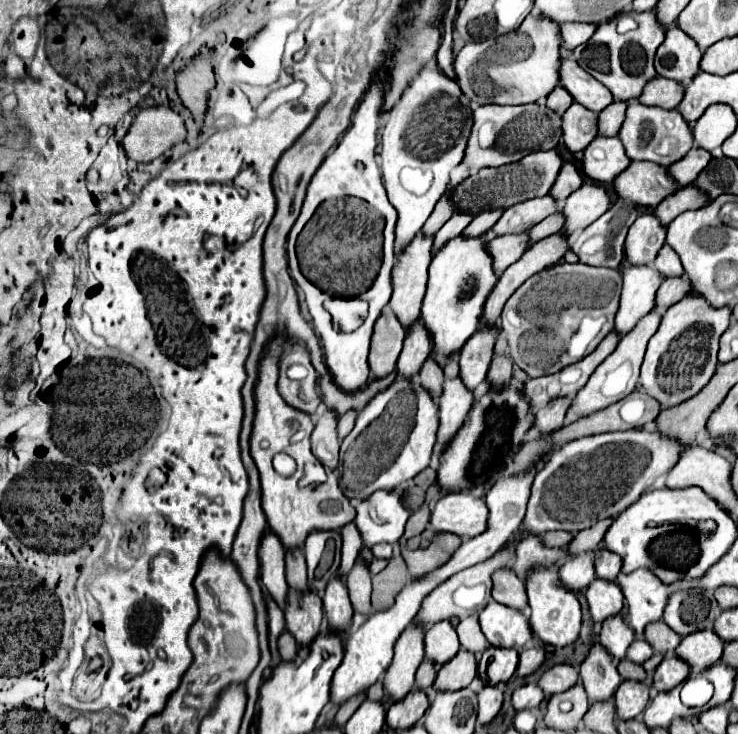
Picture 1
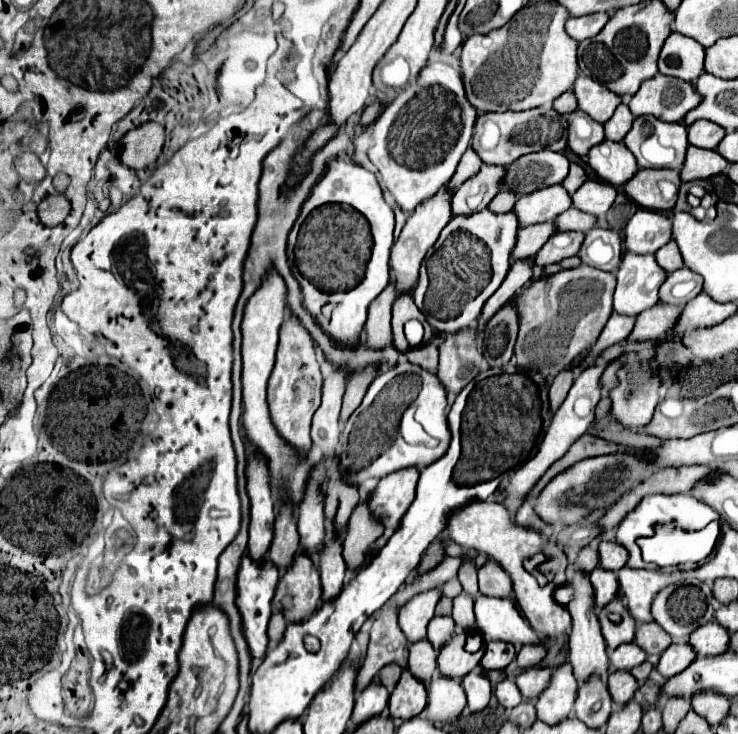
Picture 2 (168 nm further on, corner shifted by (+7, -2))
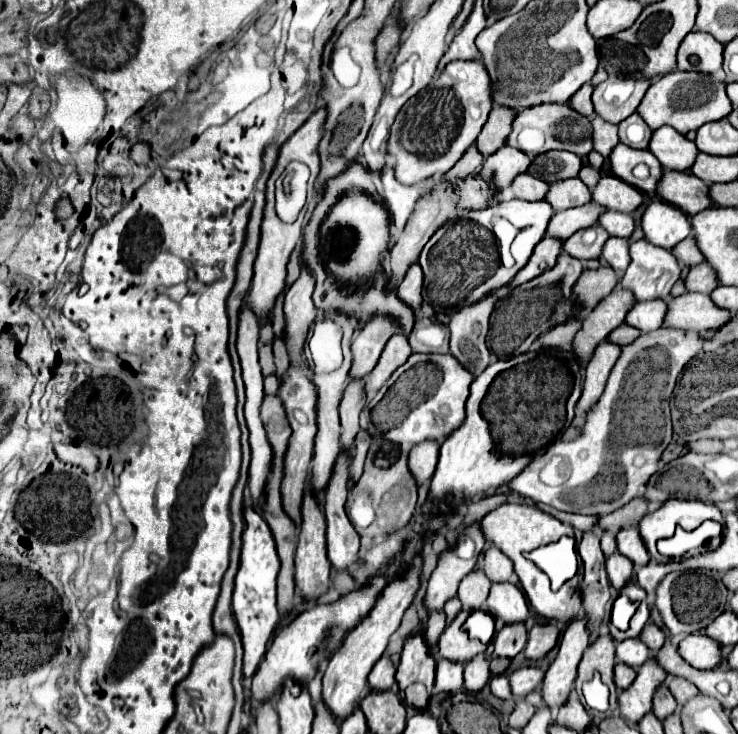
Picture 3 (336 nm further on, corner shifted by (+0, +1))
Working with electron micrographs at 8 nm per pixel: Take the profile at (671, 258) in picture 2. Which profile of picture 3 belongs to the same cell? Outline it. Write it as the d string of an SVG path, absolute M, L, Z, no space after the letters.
M690 234L686 240L682 240L674 250L672 254L678 258L680 264L684 266L694 266L694 264L702 264L704 262L704 254L700 252L698 244L696 244L696 238Z

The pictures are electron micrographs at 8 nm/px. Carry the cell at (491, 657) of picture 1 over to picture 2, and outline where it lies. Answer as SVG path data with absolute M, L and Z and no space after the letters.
M487 643L481 667L485 671L503 671L515 659L515 649L509 643Z

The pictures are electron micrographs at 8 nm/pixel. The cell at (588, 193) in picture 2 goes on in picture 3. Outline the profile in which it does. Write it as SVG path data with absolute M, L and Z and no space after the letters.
M602 176L598 186L592 192L594 202L616 212L634 212L642 204L642 192L632 188L632 184L616 178L616 176Z

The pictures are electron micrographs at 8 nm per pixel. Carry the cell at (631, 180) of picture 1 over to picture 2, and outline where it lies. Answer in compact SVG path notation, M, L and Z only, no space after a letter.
M639 169L629 183L625 183L623 191L643 209L651 211L669 211L673 209L673 201L665 201L659 195L657 181L667 179L673 181L675 185L681 185L679 173L673 169Z

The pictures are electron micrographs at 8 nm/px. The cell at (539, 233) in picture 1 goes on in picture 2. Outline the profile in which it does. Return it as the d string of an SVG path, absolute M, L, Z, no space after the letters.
M573 207L569 211L557 215L557 219L555 219L557 231L589 231L595 227L595 221L597 221L597 217L581 213Z

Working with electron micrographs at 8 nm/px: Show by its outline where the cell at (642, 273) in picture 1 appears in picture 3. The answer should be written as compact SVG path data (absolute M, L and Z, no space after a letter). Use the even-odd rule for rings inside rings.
M642 238L642 240L634 242L634 244L630 244L630 256L632 256L632 262L630 262L630 266L628 266L628 270L626 270L624 278L622 278L622 288L632 290L638 302L642 302L642 300L652 300L652 298L656 298L656 296L664 296L664 294L668 296L672 284L674 284L674 282L678 280L678 276L680 276L680 266L678 266L678 260L674 258L674 254L672 254L670 250L664 250L664 248L660 248L660 246L654 246L654 244L650 244L648 240ZM664 272L670 274L670 282L666 284L666 292L664 292L664 294L658 294L656 282L658 282L658 278L660 278Z

